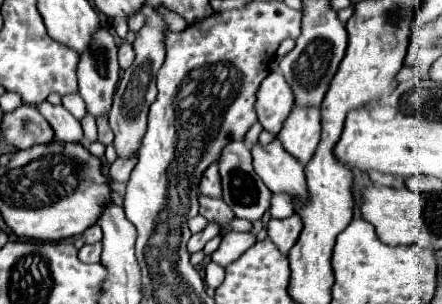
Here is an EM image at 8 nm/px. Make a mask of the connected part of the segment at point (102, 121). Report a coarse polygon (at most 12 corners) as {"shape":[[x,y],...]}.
{"shape":[[108,115],[96,119],[98,141],[111,144],[114,134],[109,127]]}

